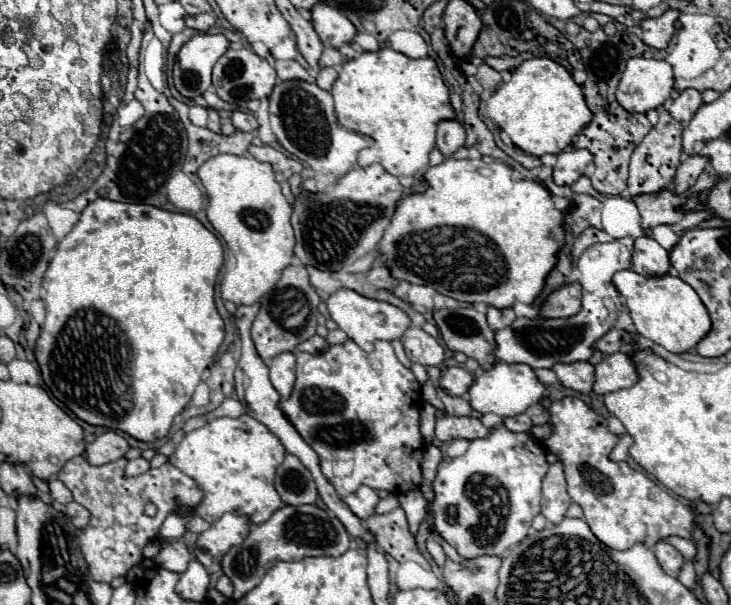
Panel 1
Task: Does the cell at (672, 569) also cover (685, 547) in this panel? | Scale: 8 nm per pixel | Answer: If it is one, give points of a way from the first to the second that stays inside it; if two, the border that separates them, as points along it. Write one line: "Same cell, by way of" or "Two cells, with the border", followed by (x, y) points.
Two cells, with the border (663, 540), (675, 547), (685, 557), (686, 561)

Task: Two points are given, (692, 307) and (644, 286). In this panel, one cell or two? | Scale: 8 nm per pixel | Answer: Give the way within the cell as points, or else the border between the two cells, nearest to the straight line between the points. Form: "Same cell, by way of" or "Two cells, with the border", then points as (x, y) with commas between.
Same cell, by way of (665, 298)

